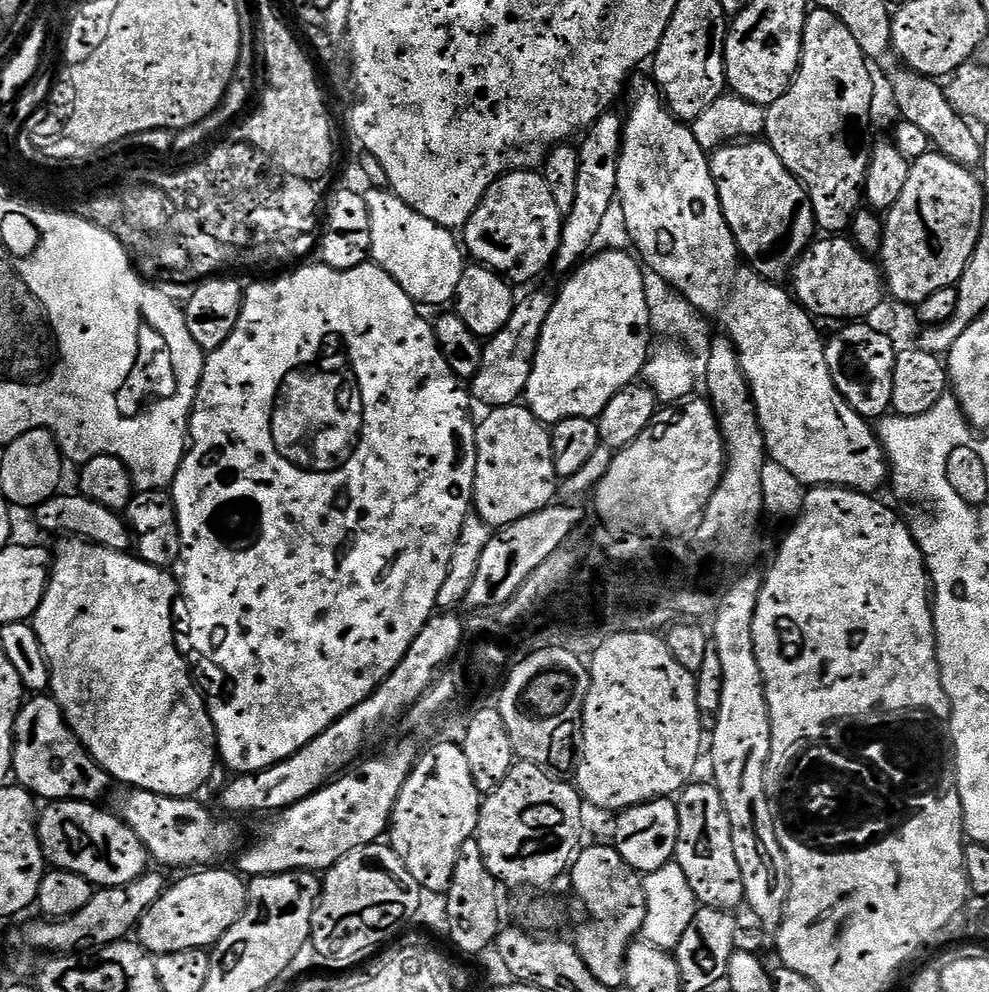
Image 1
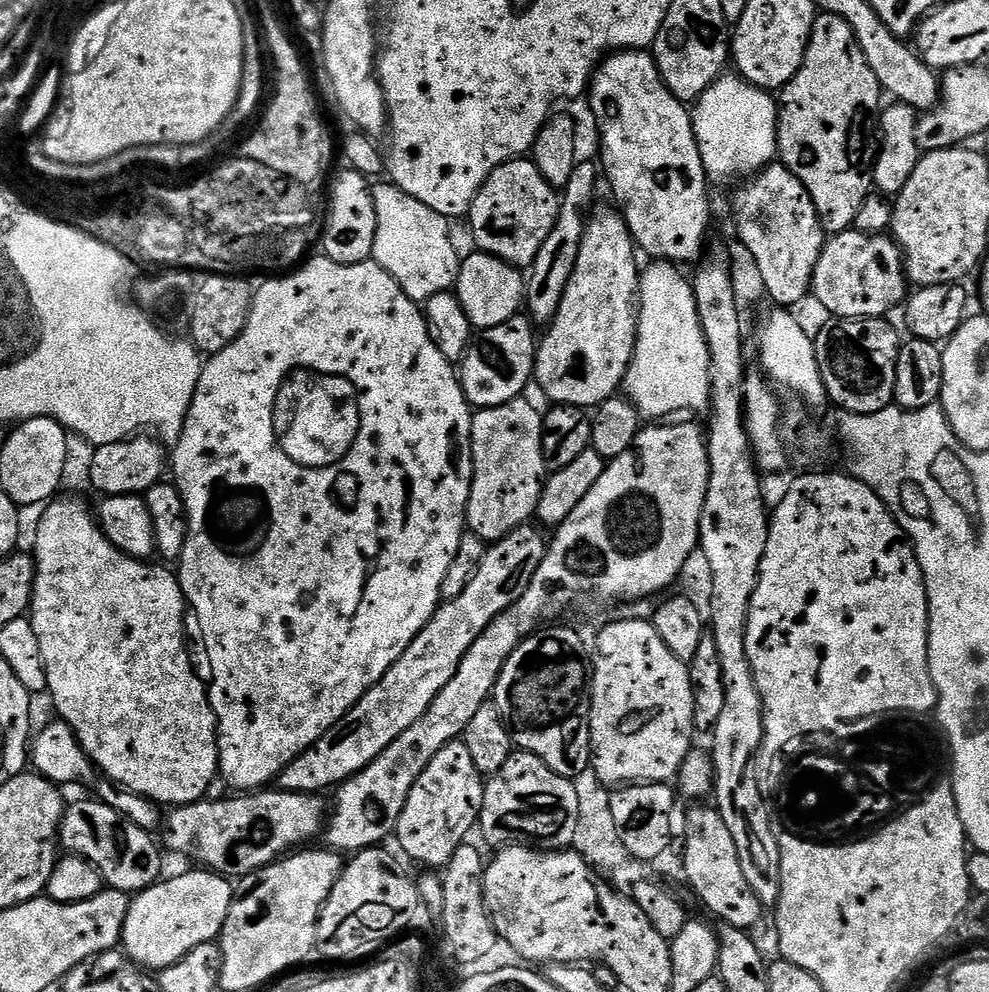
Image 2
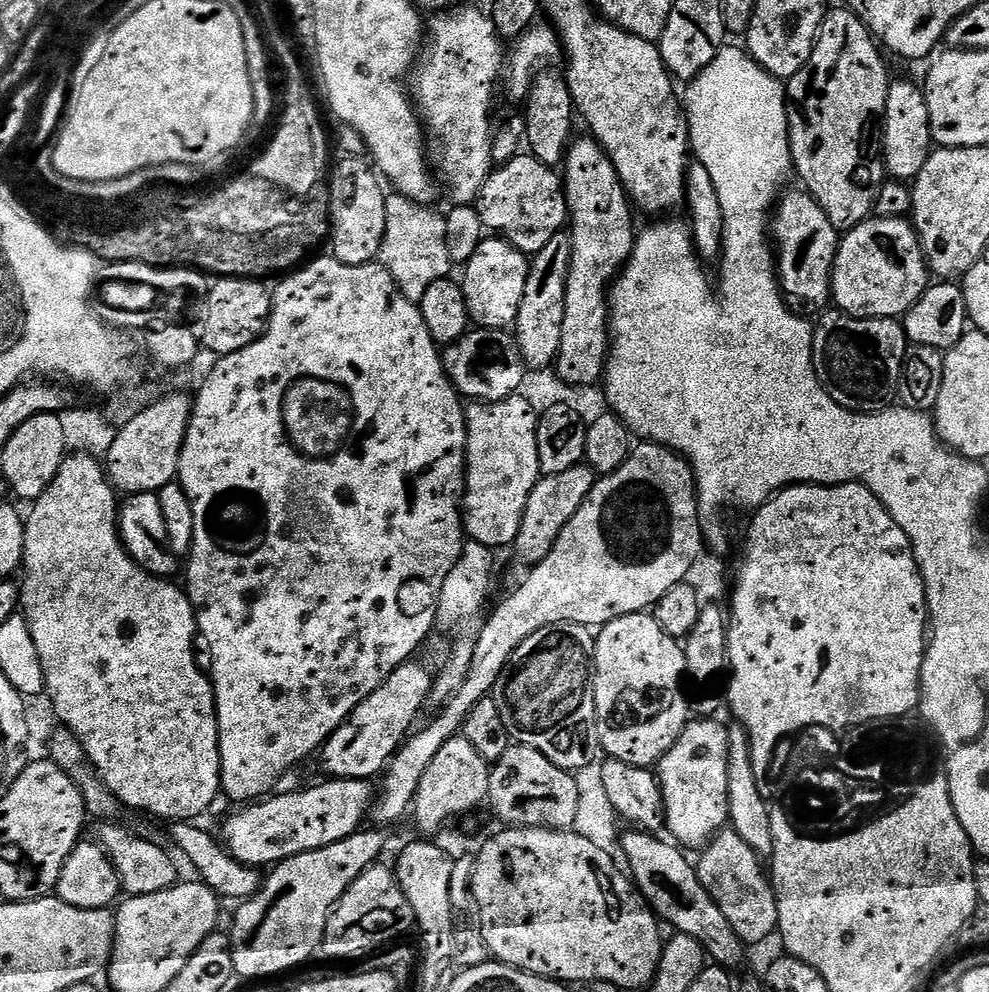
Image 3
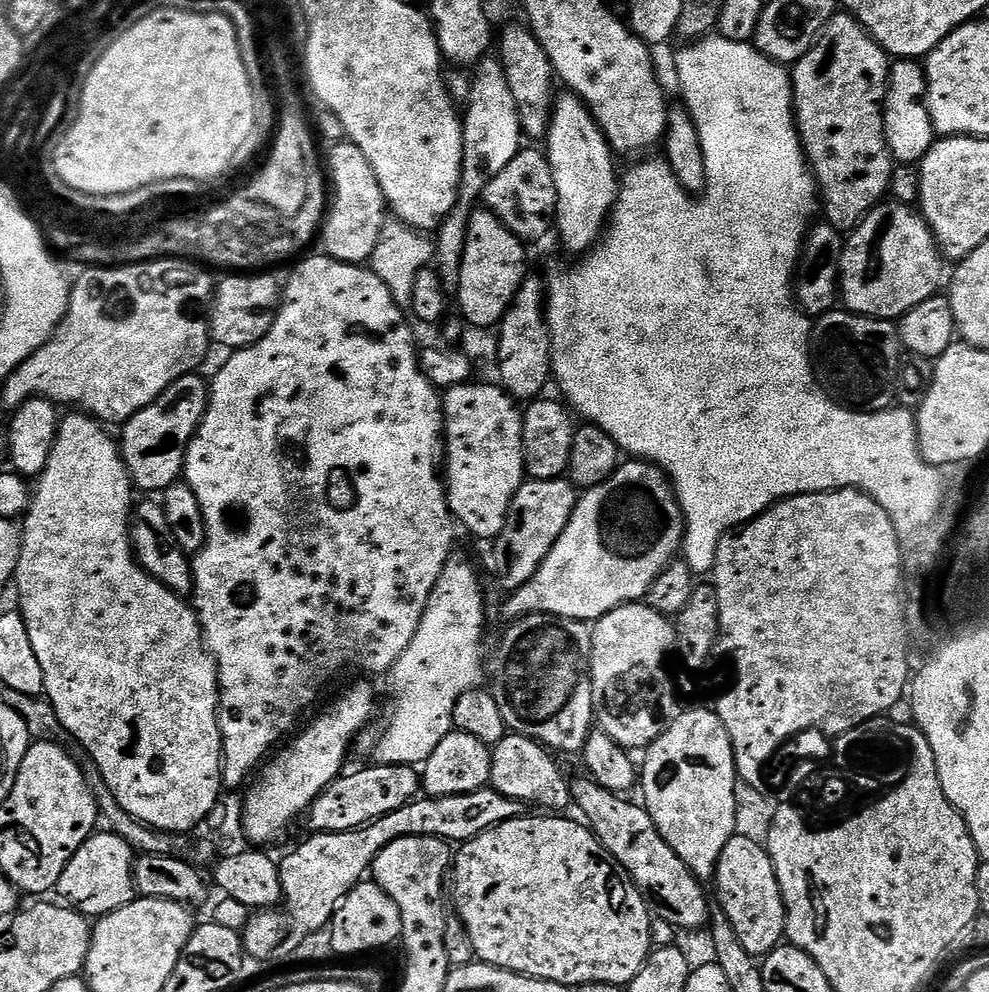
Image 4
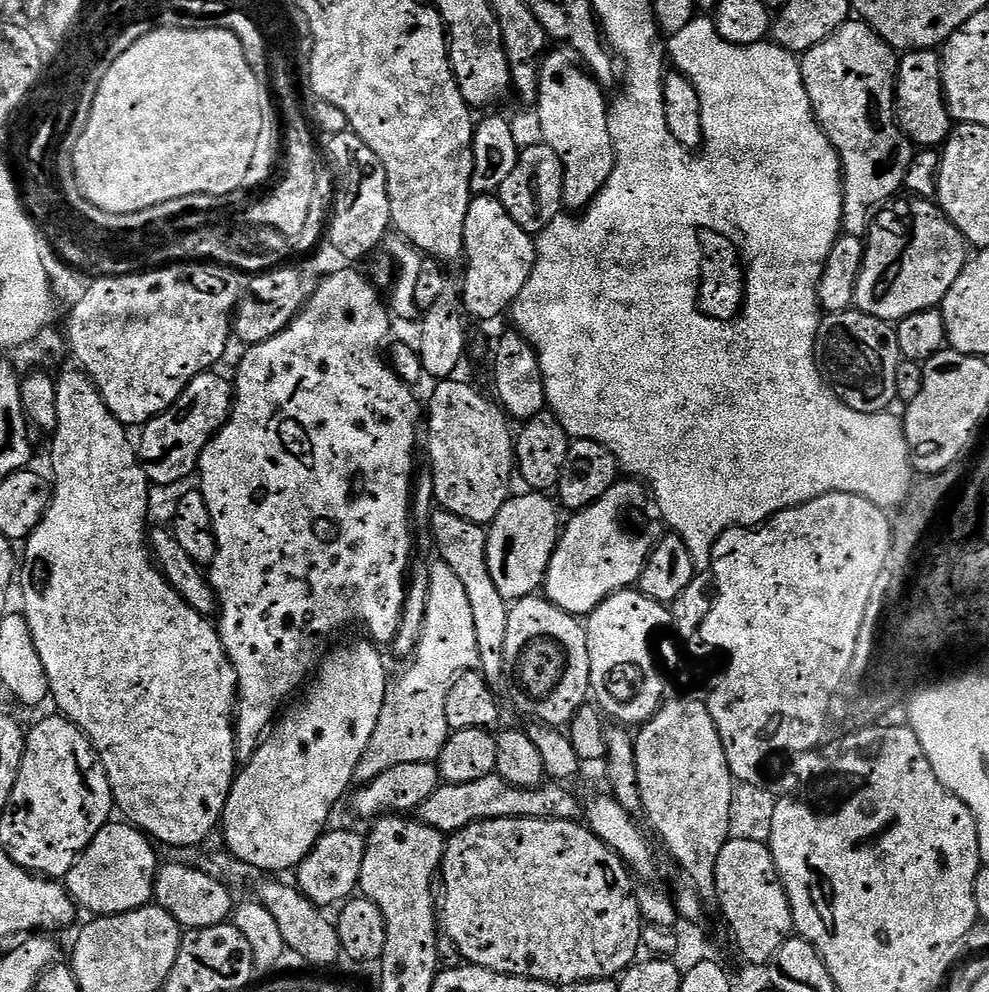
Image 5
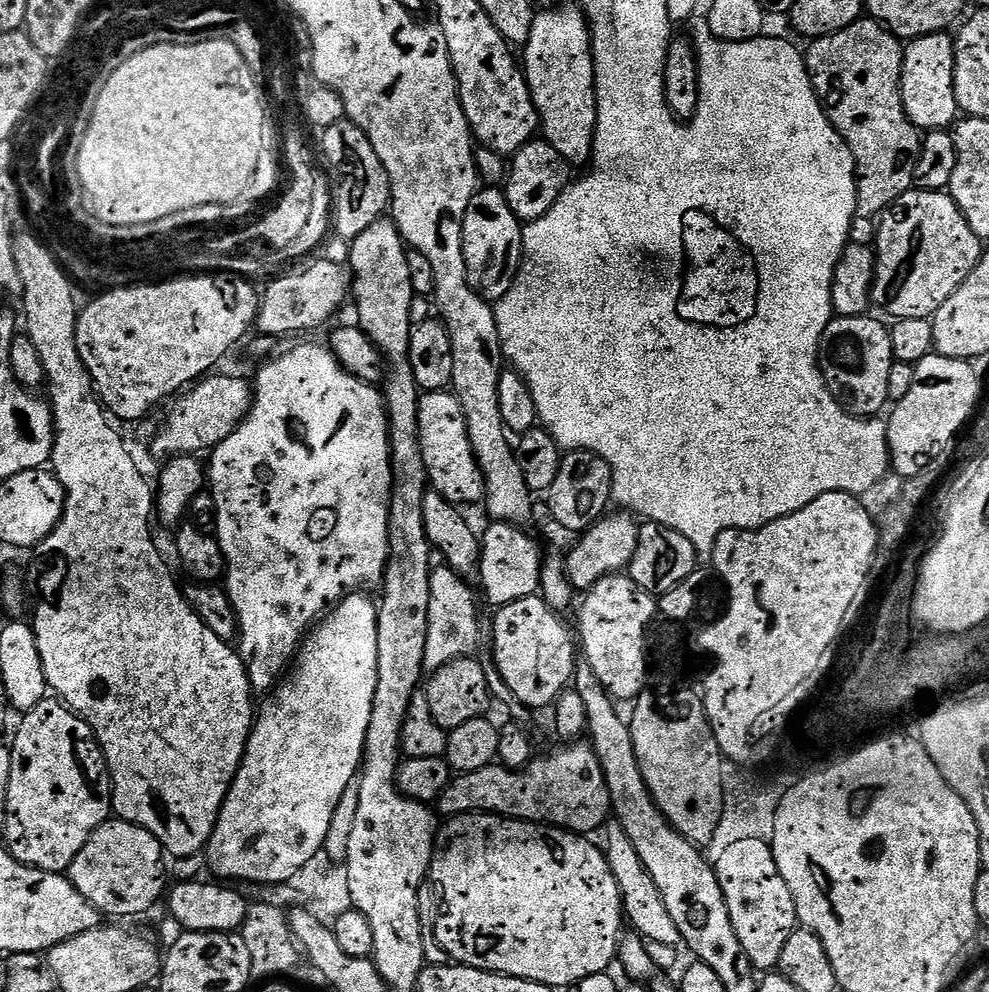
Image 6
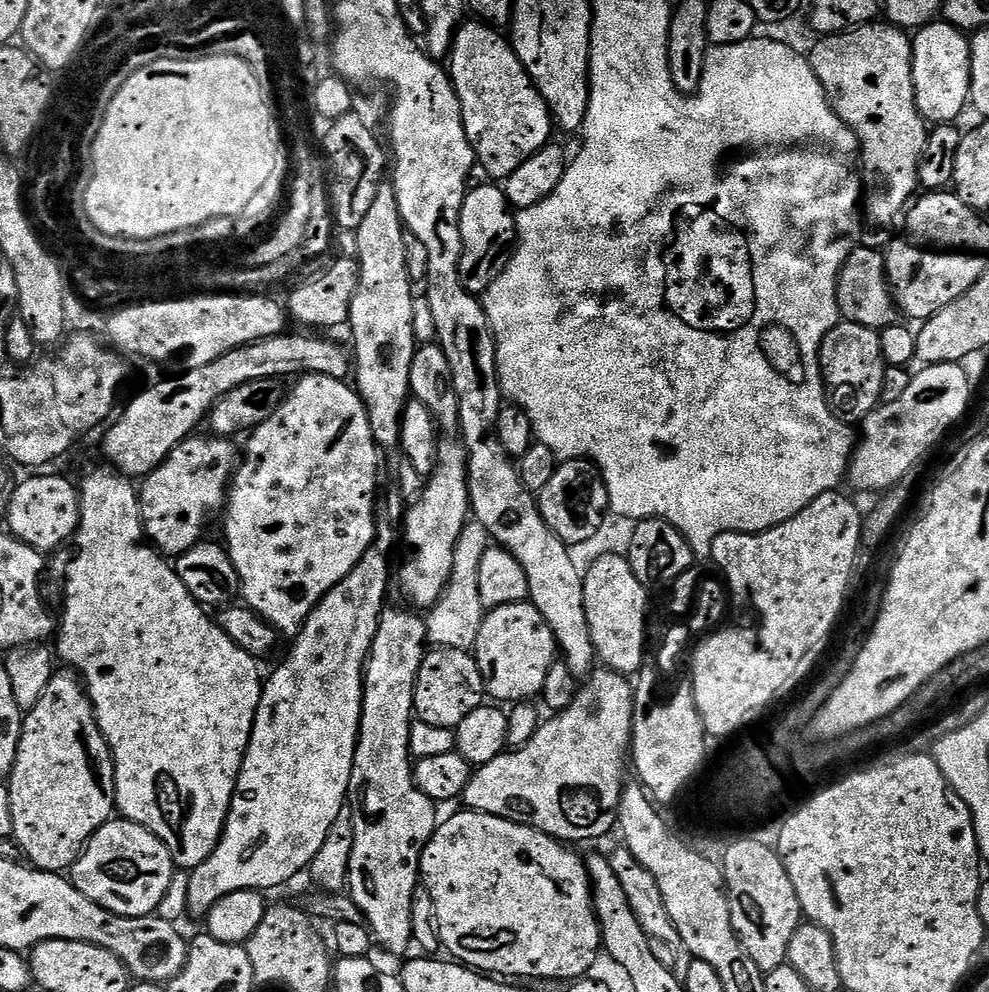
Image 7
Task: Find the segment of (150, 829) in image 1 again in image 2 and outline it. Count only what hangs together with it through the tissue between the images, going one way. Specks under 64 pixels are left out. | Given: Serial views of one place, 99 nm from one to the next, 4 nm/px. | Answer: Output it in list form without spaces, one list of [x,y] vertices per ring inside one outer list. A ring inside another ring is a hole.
[[[256,790],[251,794],[236,794],[233,800],[212,800],[205,798],[196,804],[181,804],[173,807],[167,813],[162,824],[165,849],[177,852],[180,856],[189,856],[193,865],[203,866],[205,869],[218,872],[225,878],[243,878],[251,872],[257,872],[268,864],[275,864],[285,854],[299,849],[307,840],[323,833],[326,828],[326,804],[320,801],[321,797],[307,792],[286,792],[275,790]]]

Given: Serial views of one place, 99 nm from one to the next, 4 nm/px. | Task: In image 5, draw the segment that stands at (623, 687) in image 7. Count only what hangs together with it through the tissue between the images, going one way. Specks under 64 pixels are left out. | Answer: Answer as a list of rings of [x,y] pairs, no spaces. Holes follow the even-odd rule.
[[[495,774],[486,778],[478,778],[474,782],[441,783],[440,788],[434,790],[434,794],[430,794],[430,798],[426,798],[426,802],[422,802],[422,806],[418,809],[418,819],[426,826],[445,834],[457,832],[466,826],[477,824],[480,820],[501,820],[502,818],[510,818],[511,820],[576,820],[582,812],[581,801],[579,799],[576,801],[564,788],[567,787],[556,782],[548,782],[538,788],[515,788],[513,784],[508,784],[501,776]]]

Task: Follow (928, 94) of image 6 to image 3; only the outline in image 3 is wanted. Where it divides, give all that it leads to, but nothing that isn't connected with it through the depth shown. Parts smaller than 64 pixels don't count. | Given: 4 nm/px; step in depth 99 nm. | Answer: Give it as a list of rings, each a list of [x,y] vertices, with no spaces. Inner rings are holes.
[[[893,79],[888,85],[882,117],[882,159],[887,175],[893,180],[915,181],[933,148],[923,87],[917,81],[915,84],[912,80]]]

